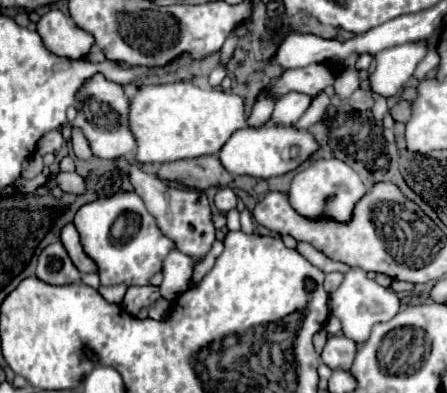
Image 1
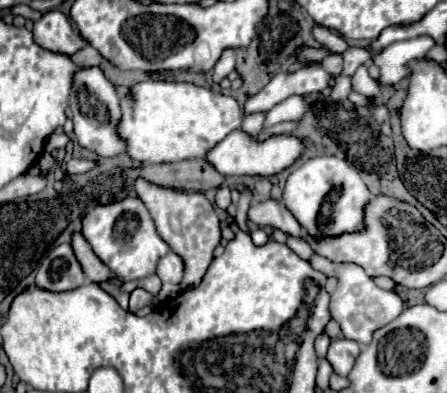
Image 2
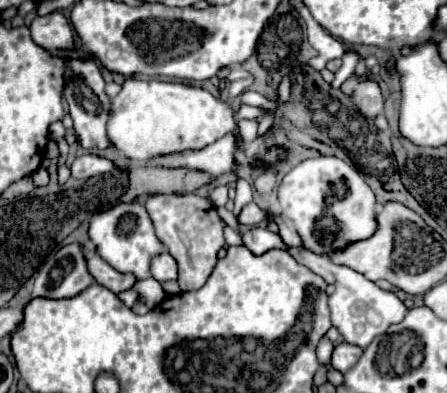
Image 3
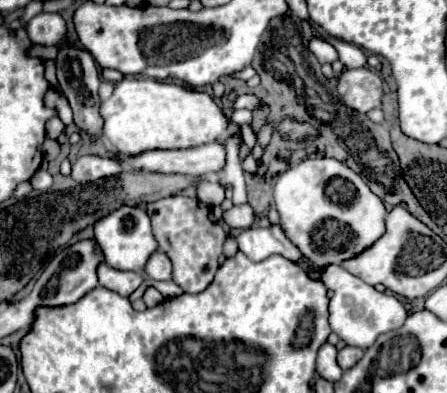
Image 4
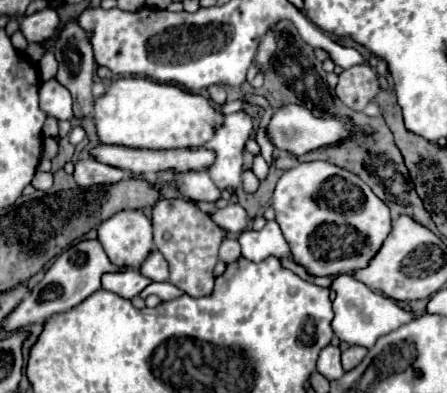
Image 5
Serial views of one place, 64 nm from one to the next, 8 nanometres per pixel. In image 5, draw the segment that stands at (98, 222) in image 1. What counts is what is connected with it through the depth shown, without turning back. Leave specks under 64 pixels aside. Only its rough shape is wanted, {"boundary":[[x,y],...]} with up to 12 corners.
{"boundary":[[122,210],[98,226],[116,266],[138,268],[152,244],[142,210]]}

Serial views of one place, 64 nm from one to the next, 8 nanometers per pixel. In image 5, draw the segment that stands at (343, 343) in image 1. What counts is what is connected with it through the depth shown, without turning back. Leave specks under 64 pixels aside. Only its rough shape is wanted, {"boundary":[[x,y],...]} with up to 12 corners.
{"boundary":[[362,346],[342,352],[342,366],[356,366],[368,354]]}

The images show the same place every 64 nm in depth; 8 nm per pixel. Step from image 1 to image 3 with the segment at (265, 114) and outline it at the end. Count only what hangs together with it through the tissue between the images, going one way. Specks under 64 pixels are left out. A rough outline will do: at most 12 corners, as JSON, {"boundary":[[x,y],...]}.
{"boundary":[[238,120],[240,136],[252,142],[258,130],[256,120]]}

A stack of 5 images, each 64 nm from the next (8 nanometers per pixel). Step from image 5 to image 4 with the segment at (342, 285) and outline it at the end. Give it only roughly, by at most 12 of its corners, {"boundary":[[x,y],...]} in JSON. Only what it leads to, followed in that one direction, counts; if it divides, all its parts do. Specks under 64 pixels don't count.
{"boundary":[[342,266],[320,274],[332,332],[366,350],[408,310]]}

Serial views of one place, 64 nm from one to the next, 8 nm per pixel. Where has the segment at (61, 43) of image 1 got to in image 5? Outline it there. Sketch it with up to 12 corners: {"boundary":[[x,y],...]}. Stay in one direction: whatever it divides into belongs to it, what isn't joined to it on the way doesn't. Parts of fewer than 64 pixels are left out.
{"boundary":[[56,10],[24,16],[20,30],[28,42],[50,40],[60,26]]}

